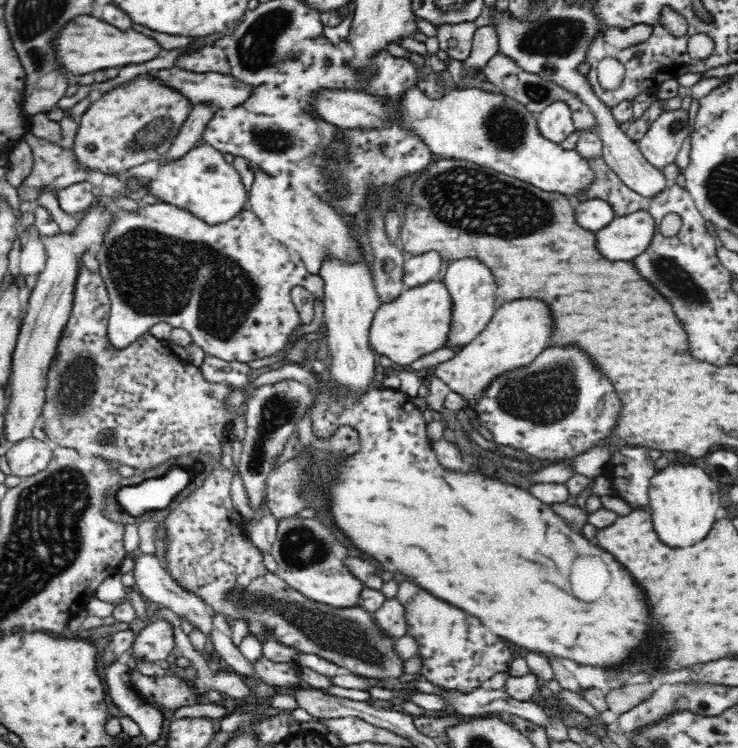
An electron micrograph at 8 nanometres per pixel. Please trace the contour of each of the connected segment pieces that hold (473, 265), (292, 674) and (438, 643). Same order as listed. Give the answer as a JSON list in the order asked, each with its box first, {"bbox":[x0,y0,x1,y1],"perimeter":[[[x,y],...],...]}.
[{"bbox":[442,258,496,352],"perimeter":[[[464,258],[464,260],[456,260],[446,268],[446,275],[443,281],[446,285],[446,291],[452,297],[452,310],[450,310],[450,330],[448,330],[448,338],[442,344],[442,347],[451,348],[458,352],[460,348],[472,342],[490,322],[490,318],[494,316],[494,304],[496,304],[496,282],[494,276],[490,274],[490,270],[480,264],[474,258]]]},{"bbox":[253,656,301,687],"perimeter":[[[264,656],[253,663],[257,678],[270,686],[295,687],[300,684],[301,666],[297,663],[274,663]]]},{"bbox":[396,580,512,693],"perimeter":[[[398,580],[396,600],[404,606],[404,617],[406,618],[406,634],[416,639],[418,652],[414,656],[420,658],[420,669],[418,675],[426,681],[442,688],[442,690],[455,690],[462,693],[471,693],[478,687],[486,686],[488,680],[498,672],[509,672],[512,662],[512,650],[506,646],[501,636],[494,634],[482,622],[463,612],[456,606],[434,597],[428,591],[418,587],[414,581]]]}]

